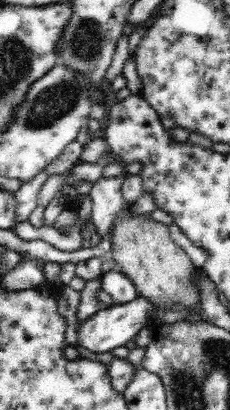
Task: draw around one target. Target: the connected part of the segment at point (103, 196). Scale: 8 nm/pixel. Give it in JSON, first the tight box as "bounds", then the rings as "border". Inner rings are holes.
{"bounds":[89,166,129,239],"border":[[[124,166],[117,176],[99,178],[89,192],[93,202],[91,210],[93,226],[101,239],[110,232],[116,215],[127,206],[122,197],[121,186],[128,176],[129,172]]]}

